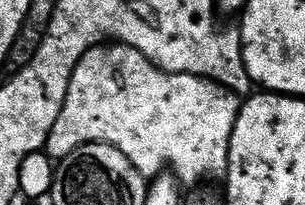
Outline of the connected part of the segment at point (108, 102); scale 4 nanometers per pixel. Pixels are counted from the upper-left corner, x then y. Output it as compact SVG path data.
M96 45L87 51L87 55L83 55L83 59L79 59L71 75L71 87L67 87L67 103L63 103L61 117L55 119L55 127L51 127L44 152L50 153L54 159L60 159L71 155L79 145L110 145L123 151L123 155L131 159L133 166L146 179L162 176L168 170L165 169L168 165L182 182L197 181L205 176L221 179L226 176L229 168L231 131L235 131L237 110L242 104L242 98L238 94L232 93L218 81L186 73L168 73L126 45Z

